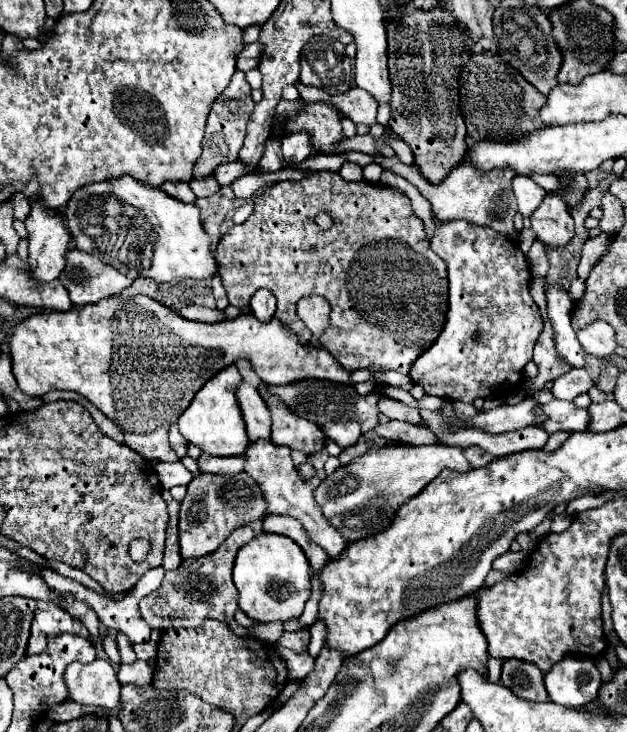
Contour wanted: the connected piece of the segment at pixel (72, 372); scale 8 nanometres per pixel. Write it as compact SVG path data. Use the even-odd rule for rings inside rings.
M318 295L302 298L298 302L298 316L313 334L309 344L299 344L291 329L276 317L268 323L262 323L253 314L245 314L233 320L205 324L185 320L183 316L149 296L133 296L127 300L105 298L93 306L73 308L67 312L51 310L19 322L15 326L15 334L9 340L13 374L17 378L19 388L27 396L43 396L51 390L73 390L83 394L121 428L121 432L125 434L125 444L131 450L135 450L143 458L177 462L179 458L167 442L169 424L179 420L179 416L187 410L197 390L201 390L209 378L213 378L219 370L223 370L239 358L247 358L265 384L291 384L293 380L305 378L351 384L349 372L343 366L335 364L335 358L327 354L319 344L321 334L329 326L330 311L329 303Z

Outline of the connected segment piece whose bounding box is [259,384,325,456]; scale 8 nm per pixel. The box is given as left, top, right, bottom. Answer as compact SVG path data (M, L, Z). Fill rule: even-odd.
M265 384L259 386L259 392L271 410L271 418L273 418L271 440L275 446L287 446L307 456L325 450L325 434L319 426L295 416L277 396L267 394Z

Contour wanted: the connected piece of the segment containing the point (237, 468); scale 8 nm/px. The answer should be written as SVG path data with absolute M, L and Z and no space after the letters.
M201 456L199 466L203 472L211 474L239 474L243 472L245 456L231 456L231 458L217 458L217 456Z

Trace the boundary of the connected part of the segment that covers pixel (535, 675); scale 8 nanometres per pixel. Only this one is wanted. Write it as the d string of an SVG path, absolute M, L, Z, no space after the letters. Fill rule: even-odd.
M505 660L501 672L501 684L511 688L515 696L531 702L545 702L547 692L543 684L543 672L529 662Z

